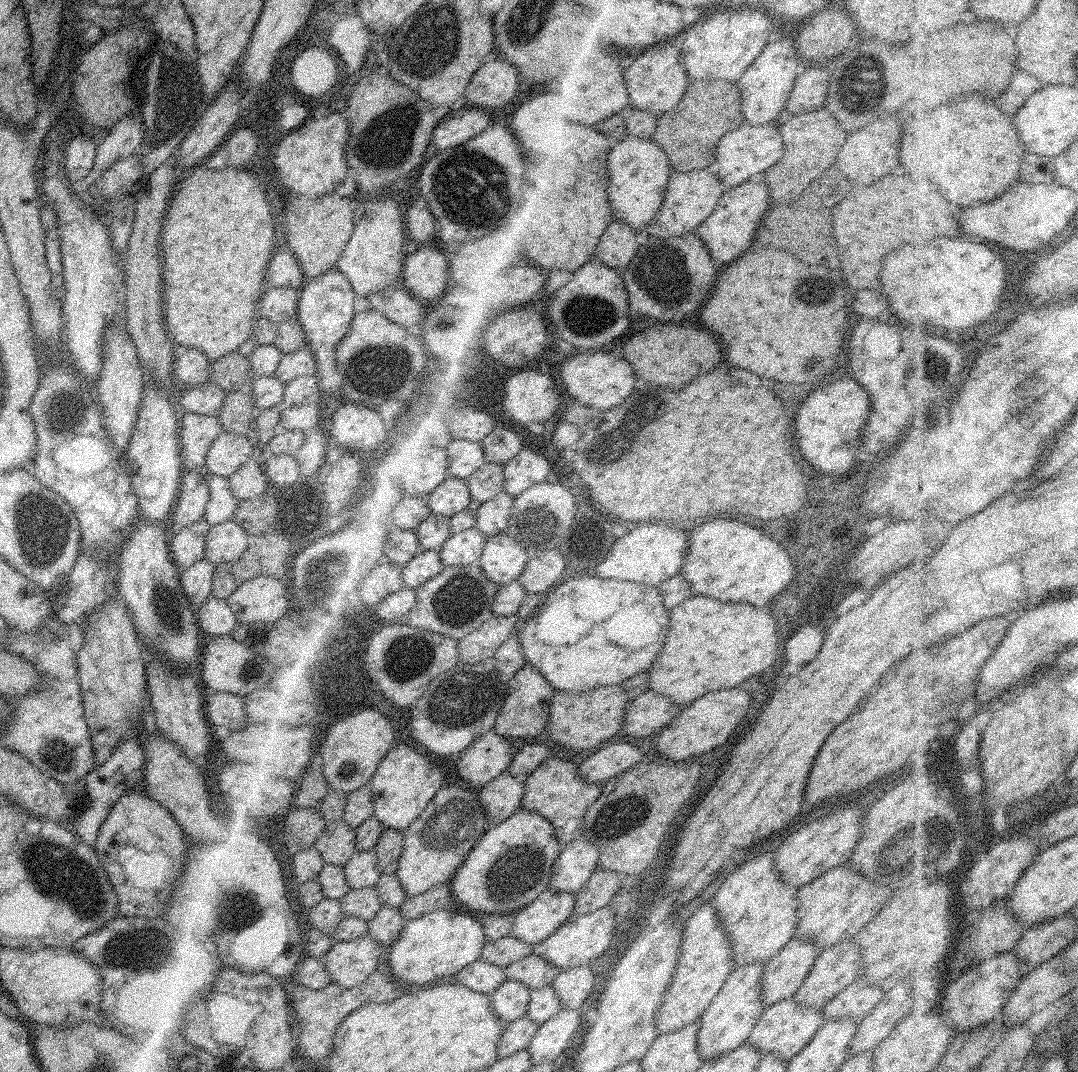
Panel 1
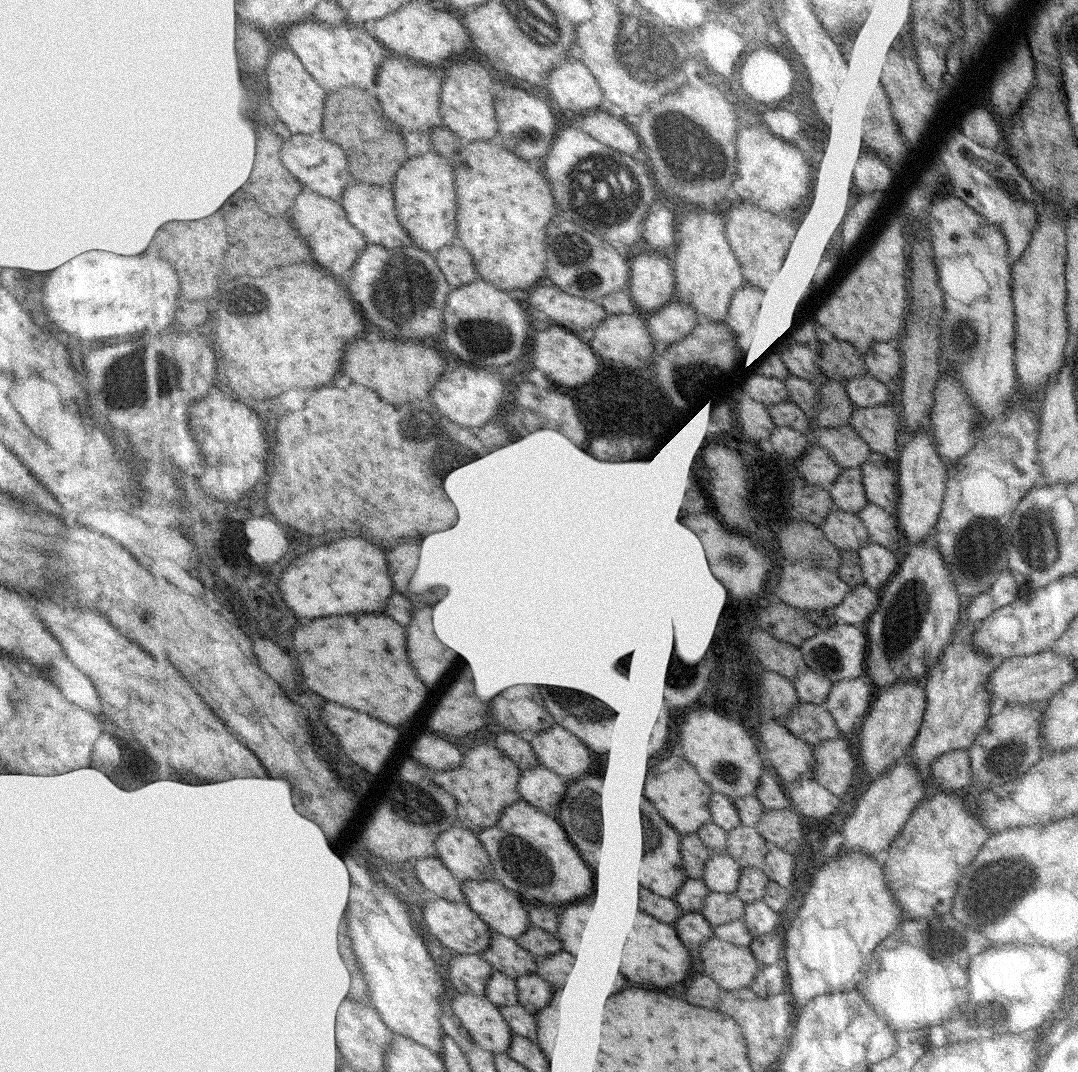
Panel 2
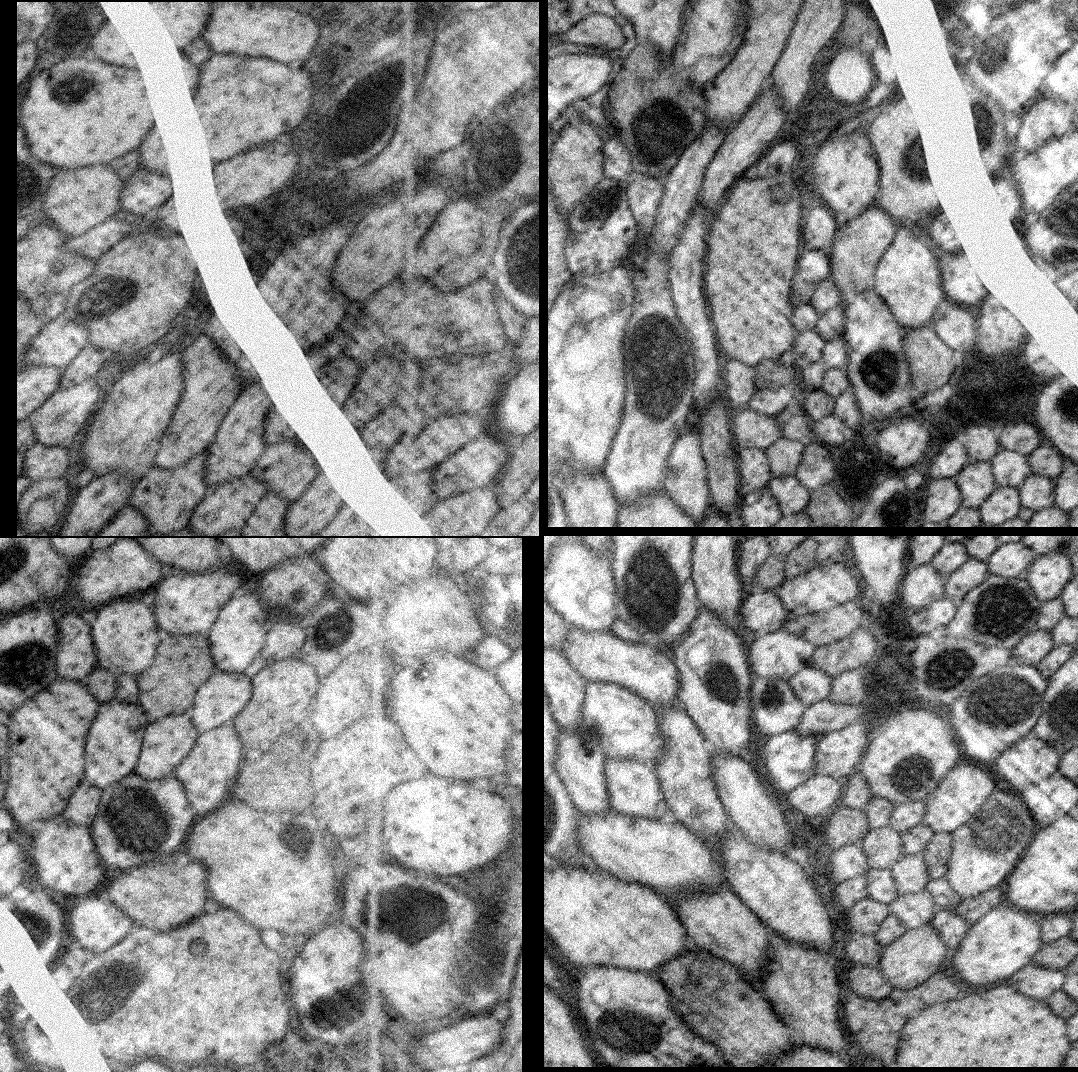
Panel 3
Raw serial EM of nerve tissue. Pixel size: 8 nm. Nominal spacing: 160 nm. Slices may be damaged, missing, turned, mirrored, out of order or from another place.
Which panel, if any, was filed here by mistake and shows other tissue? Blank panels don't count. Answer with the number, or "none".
none

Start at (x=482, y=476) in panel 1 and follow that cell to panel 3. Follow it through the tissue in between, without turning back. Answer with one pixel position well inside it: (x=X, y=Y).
(x=1038, y=492)

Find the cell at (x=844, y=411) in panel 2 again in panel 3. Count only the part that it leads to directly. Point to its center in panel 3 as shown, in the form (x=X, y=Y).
(x=794, y=423)

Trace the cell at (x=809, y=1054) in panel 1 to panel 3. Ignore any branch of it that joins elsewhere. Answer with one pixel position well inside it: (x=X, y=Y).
(x=310, y=515)

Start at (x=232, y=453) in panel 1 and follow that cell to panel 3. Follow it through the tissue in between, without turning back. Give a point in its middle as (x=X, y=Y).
(x=783, y=457)

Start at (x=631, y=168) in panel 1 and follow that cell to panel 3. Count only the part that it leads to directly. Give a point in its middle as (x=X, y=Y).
(x=112, y=747)

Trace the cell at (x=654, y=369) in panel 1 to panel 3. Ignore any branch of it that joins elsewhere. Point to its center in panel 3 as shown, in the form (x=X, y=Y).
(x=158, y=897)

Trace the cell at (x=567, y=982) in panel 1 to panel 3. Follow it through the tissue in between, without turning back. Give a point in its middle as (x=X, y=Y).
(x=41, y=464)

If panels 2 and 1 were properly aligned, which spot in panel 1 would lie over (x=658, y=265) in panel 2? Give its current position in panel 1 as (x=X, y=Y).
(x=420, y=263)

